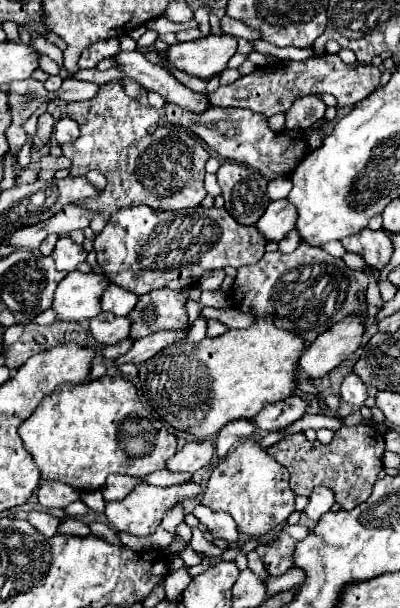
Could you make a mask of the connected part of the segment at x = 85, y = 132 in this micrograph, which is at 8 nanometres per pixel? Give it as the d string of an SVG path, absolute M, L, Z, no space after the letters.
M120 83L100 85L100 91L90 101L68 103L66 115L80 127L78 139L62 145L64 155L72 161L70 175L82 176L90 169L98 169L108 179L100 197L76 201L76 205L88 205L88 209L100 209L100 215L92 217L90 229L94 233L100 233L110 215L122 207L148 205L152 209L178 211L198 207L206 197L204 165L210 153L202 147L200 139L180 127L158 127L154 133L148 133L149 126L158 124L160 110L132 101Z

